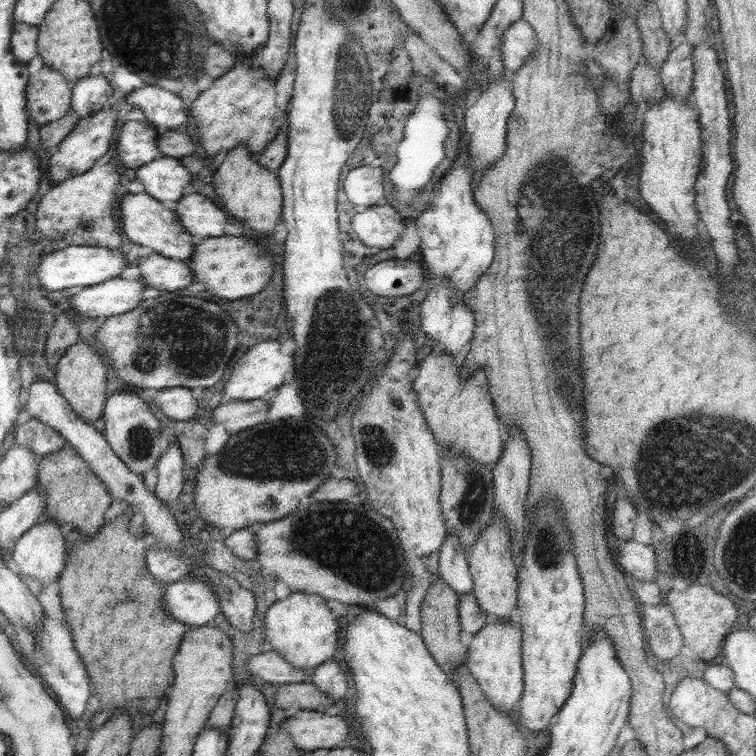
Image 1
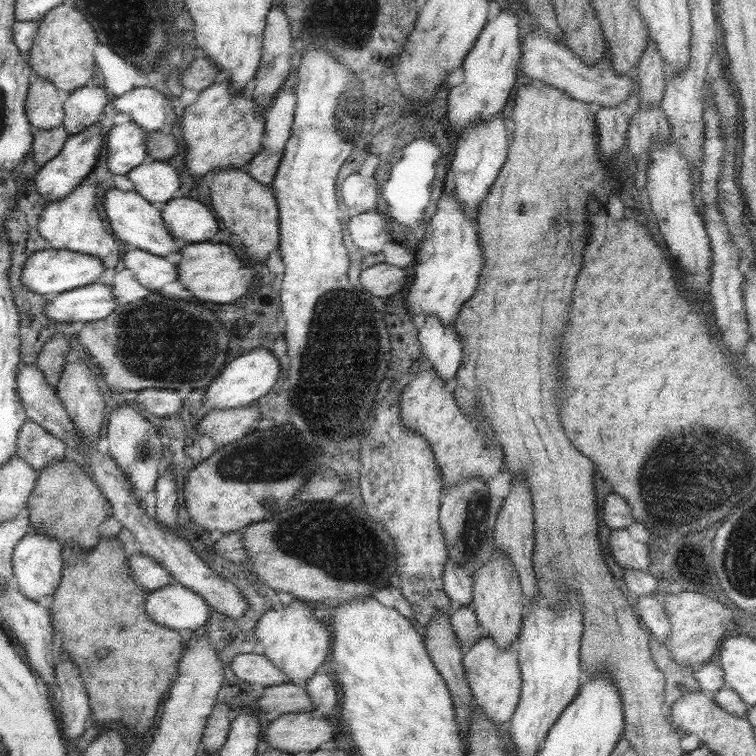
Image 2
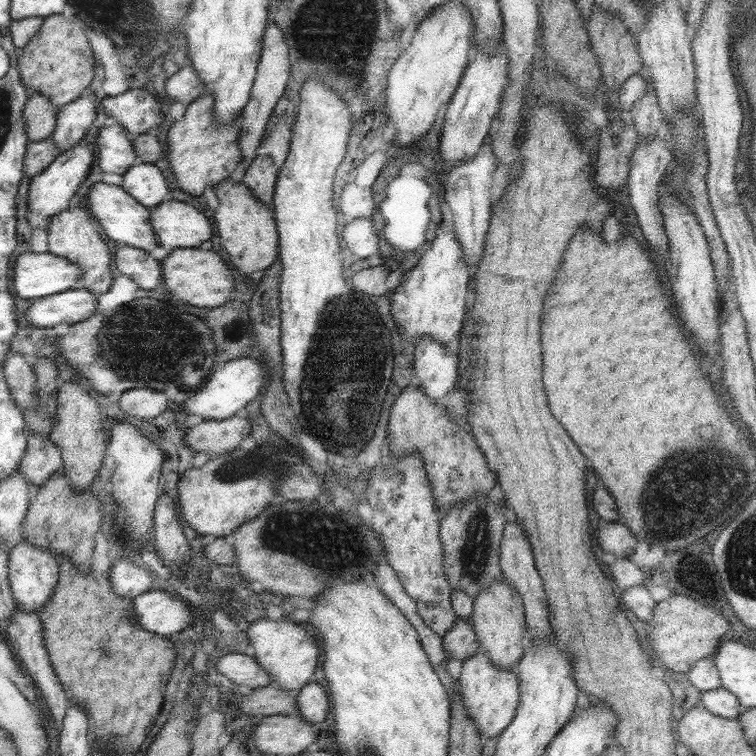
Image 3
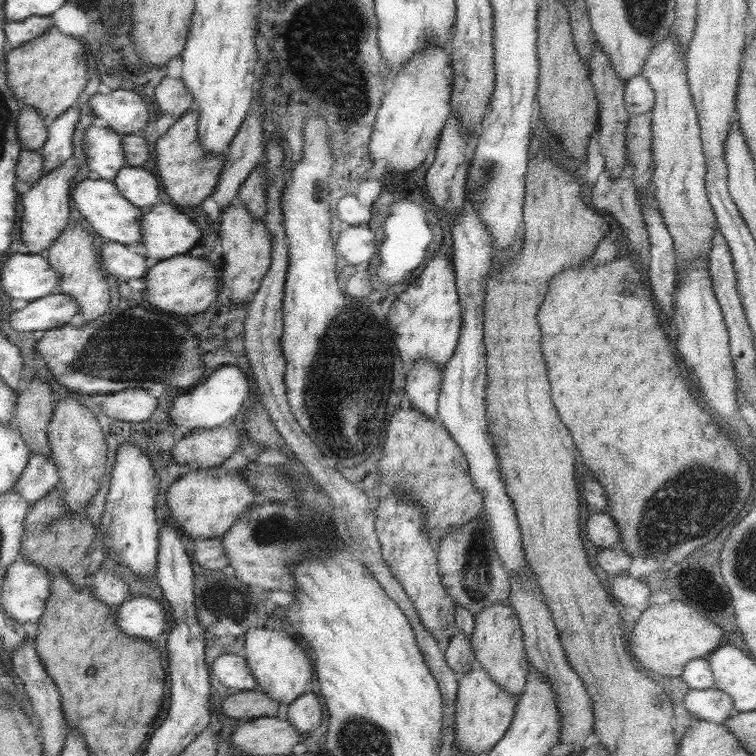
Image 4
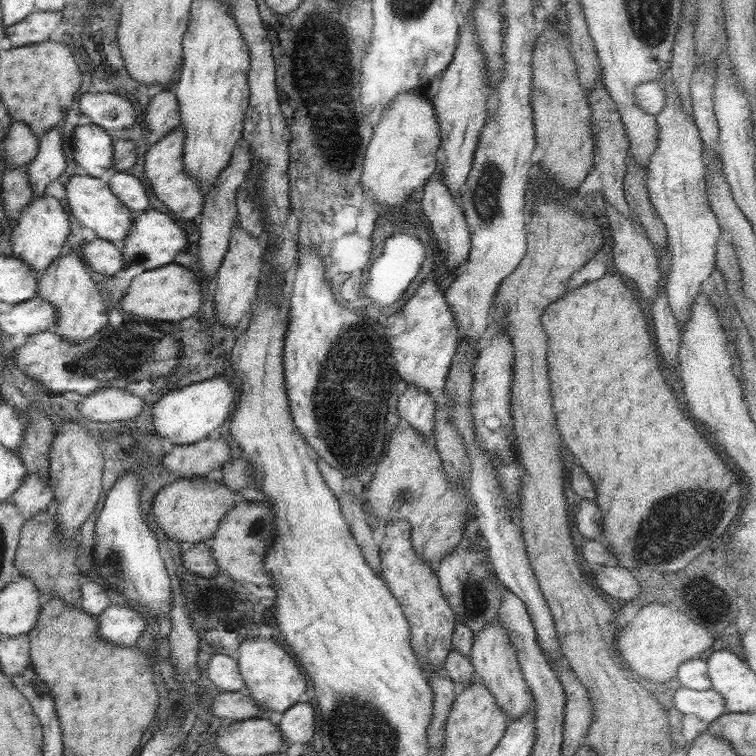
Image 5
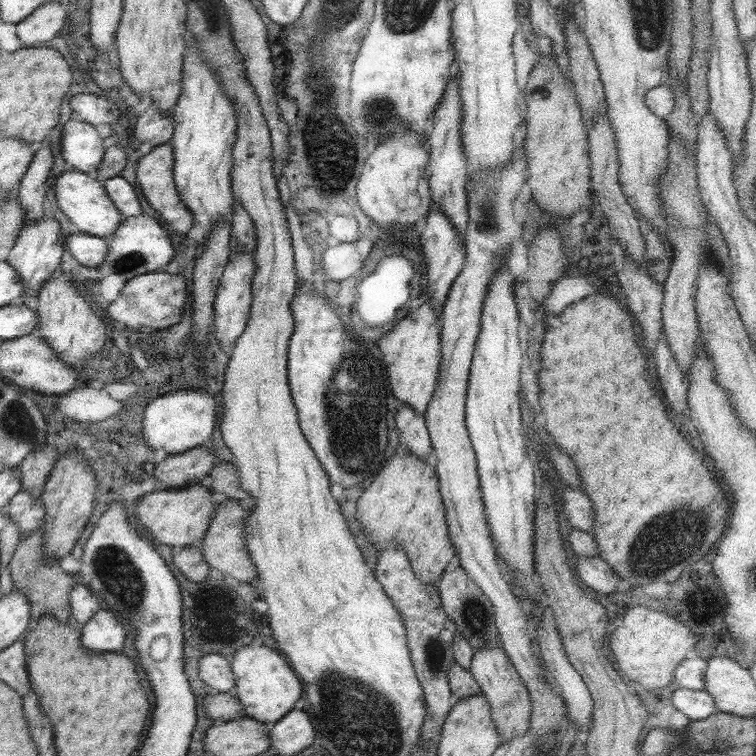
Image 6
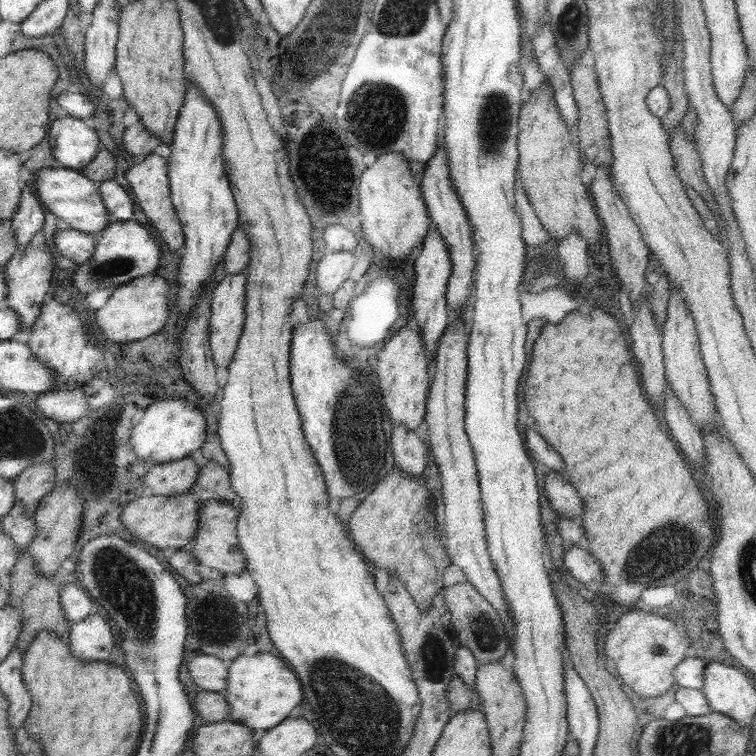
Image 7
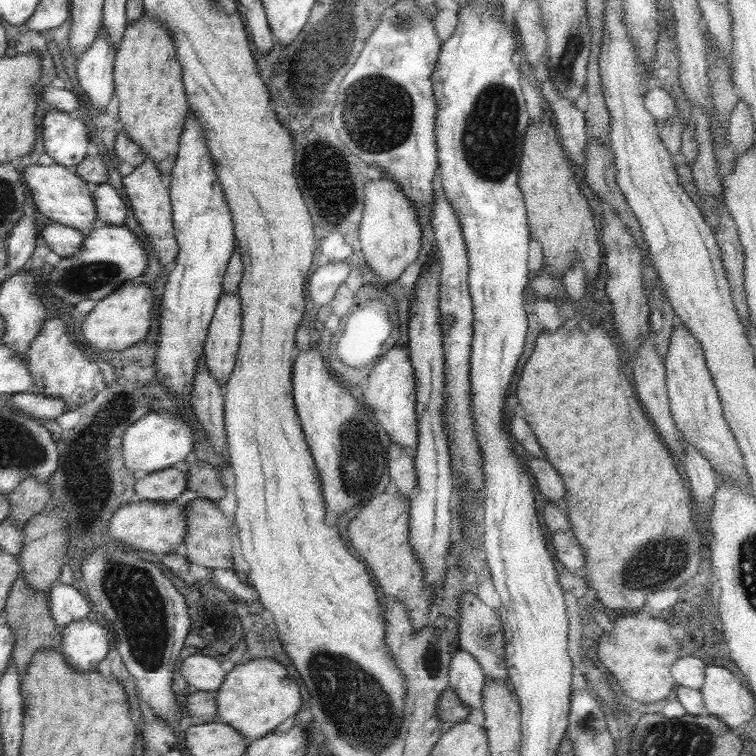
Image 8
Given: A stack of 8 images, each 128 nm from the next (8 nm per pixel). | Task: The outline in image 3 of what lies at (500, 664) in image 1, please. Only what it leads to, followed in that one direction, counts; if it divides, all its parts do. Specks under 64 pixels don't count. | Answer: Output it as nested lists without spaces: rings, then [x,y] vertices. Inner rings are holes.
[[[479,650],[471,658],[462,661],[456,688],[459,688],[459,697],[467,716],[481,736],[493,738],[511,722],[519,702],[517,676],[511,670],[499,670],[493,666],[484,652]]]

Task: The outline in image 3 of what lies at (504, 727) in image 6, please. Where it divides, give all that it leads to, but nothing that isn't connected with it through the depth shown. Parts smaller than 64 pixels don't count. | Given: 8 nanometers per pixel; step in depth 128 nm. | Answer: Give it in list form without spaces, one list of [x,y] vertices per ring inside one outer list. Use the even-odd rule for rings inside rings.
[[[493,581],[489,587],[473,599],[463,594],[461,590],[452,590],[450,594],[450,605],[456,619],[470,621],[479,650],[487,655],[488,660],[499,670],[511,670],[522,657],[523,643],[526,638],[526,623],[522,610],[521,599],[517,593],[503,581]]]

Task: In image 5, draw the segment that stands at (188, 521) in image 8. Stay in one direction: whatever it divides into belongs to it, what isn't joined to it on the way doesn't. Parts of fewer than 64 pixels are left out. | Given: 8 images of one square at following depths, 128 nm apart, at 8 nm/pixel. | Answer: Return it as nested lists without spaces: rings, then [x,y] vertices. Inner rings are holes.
[[[238,499],[225,514],[222,514],[217,528],[209,539],[211,542],[209,551],[217,565],[217,573],[229,576],[233,582],[241,582],[241,584],[254,587],[273,588],[271,577],[267,575],[263,567],[263,554],[267,554],[267,546],[271,544],[273,537],[275,536],[272,514],[267,505],[255,505],[252,502]]]

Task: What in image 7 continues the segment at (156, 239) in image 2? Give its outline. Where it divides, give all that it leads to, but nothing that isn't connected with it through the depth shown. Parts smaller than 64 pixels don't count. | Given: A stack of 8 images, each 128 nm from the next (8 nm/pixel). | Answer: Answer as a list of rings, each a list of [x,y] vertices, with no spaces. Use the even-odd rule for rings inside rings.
[[[56,165],[36,170],[35,194],[43,208],[53,214],[63,227],[95,236],[109,224],[107,211],[99,196],[97,185],[83,176],[79,170],[63,169]]]

